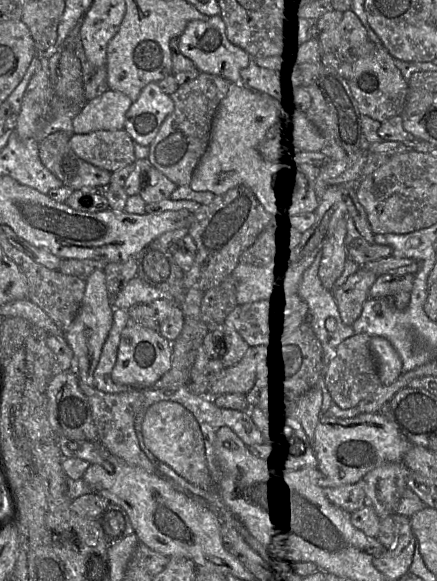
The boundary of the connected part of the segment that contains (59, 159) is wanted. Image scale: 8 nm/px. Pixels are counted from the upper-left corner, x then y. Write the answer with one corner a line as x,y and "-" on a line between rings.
55,132
39,142
39,157
42,164
64,186
79,190
95,186
107,187
111,174
79,158
70,147
70,135

